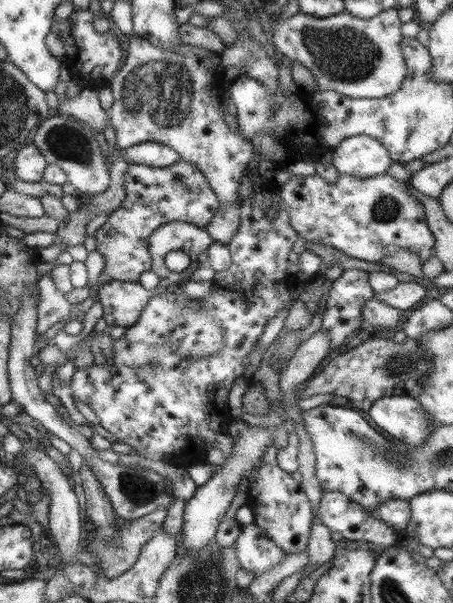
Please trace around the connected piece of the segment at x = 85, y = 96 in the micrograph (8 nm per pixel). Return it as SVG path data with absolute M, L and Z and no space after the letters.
M82 87L76 95L65 98L56 105L55 110L51 111L52 114L78 119L94 130L96 135L102 133L107 113L100 108L96 89Z

